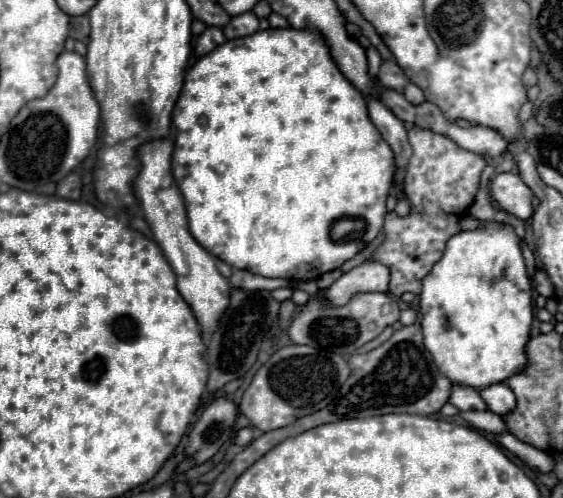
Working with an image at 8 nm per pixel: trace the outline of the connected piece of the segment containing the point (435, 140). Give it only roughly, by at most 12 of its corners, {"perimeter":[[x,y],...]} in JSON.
{"perimeter":[[419,125],[405,173],[407,217],[385,215],[367,259],[389,291],[421,283],[461,233],[481,155]]}

